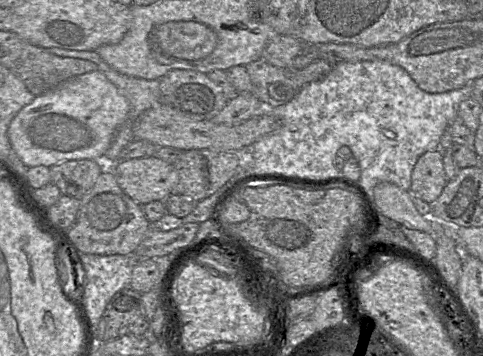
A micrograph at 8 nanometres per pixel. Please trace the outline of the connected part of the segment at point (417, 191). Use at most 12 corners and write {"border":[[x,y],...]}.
{"border":[[443,151],[424,153],[410,192],[433,203],[447,182]]}

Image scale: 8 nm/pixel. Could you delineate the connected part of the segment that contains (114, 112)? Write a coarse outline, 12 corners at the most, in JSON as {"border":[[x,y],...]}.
{"border":[[101,71],[35,96],[7,135],[28,168],[102,160],[128,99]]}

